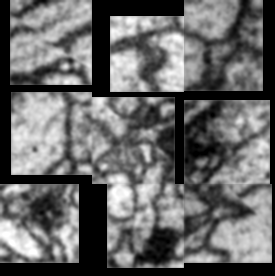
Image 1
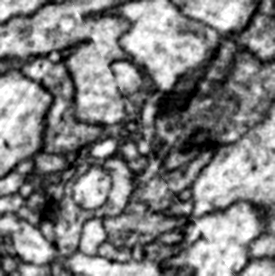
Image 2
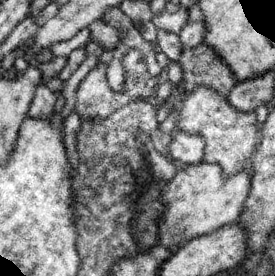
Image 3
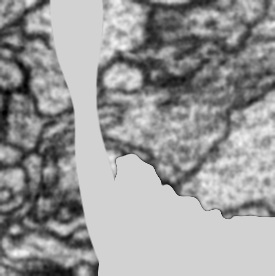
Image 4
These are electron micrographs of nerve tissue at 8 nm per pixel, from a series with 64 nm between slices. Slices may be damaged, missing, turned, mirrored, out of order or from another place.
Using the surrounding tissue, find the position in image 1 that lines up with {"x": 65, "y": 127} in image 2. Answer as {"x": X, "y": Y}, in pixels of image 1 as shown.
{"x": 83, "y": 134}

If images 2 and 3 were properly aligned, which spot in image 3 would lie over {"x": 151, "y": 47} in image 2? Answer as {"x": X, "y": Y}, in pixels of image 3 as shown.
{"x": 189, "y": 192}

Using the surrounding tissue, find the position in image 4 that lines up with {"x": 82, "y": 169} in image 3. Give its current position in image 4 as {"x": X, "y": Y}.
{"x": 211, "y": 138}

